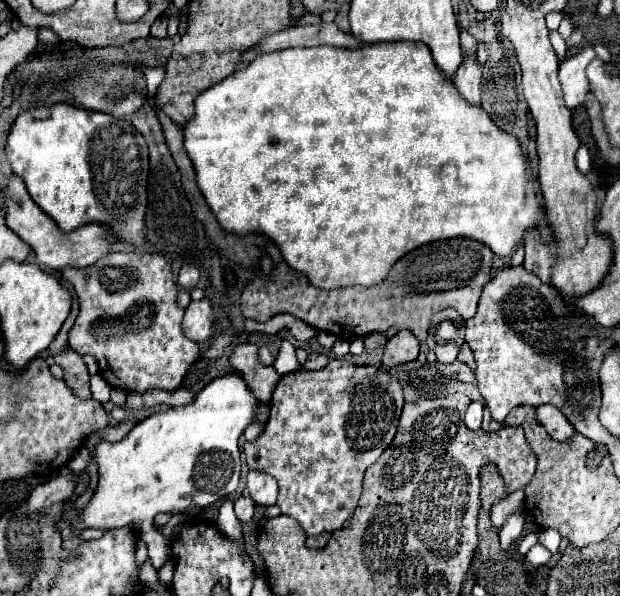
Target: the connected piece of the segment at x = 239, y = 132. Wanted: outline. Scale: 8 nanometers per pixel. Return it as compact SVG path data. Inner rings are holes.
M383 41L383 43L371 43L371 45L365 45L365 47L357 47L357 49L339 49L339 47L309 47L309 49L283 49L283 51L273 51L273 53L265 53L265 55L259 55L255 61L251 61L249 65L237 69L235 73L231 73L227 79L223 79L221 83L217 83L215 87L203 91L203 95L199 95L195 99L195 117L183 127L183 135L185 135L185 149L193 161L193 167L195 167L195 173L197 173L197 183L199 183L199 189L201 193L205 195L211 211L215 213L217 221L227 229L227 231L233 231L233 233L247 233L247 231L261 231L265 233L269 239L273 239L277 243L277 247L281 249L281 255L283 259L287 261L289 267L305 273L311 283L319 289L339 289L339 287L349 287L349 285L363 285L363 287L371 287L371 285L377 285L385 279L385 275L389 273L391 265L401 259L405 253L425 245L425 243L435 243L435 241L445 241L445 239L457 239L457 237L465 237L465 239L473 239L473 241L479 241L483 245L487 245L497 257L507 257L515 251L517 243L523 241L527 235L531 233L537 233L539 241L543 243L551 243L553 241L553 229L549 227L547 223L547 217L545 217L545 209L541 207L539 199L537 199L537 175L533 175L533 169L531 169L531 157L527 153L523 153L521 145L519 145L519 139L511 133L505 133L501 131L493 121L491 117L487 115L487 111L481 107L481 105L471 105L469 101L465 101L461 97L461 93L457 91L457 87L453 85L453 81L435 65L433 61L433 55L431 55L431 49L423 43L411 43L411 41Z

